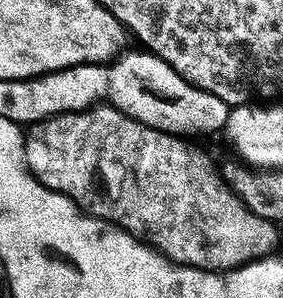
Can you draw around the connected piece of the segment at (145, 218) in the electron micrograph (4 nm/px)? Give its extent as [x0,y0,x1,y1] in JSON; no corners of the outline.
[25,104,254,270]

